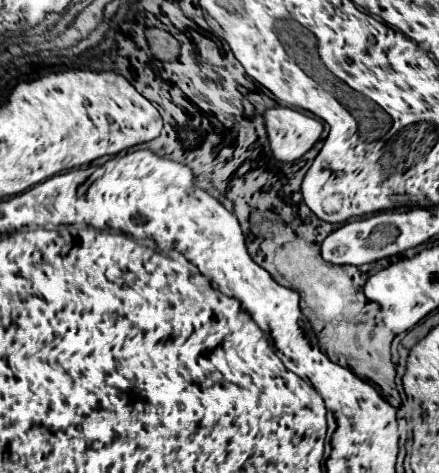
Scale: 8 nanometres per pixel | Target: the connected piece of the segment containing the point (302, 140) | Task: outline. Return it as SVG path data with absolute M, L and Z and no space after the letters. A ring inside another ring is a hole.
M276 106L266 112L266 130L274 156L282 162L294 162L320 138L322 124L294 108Z

